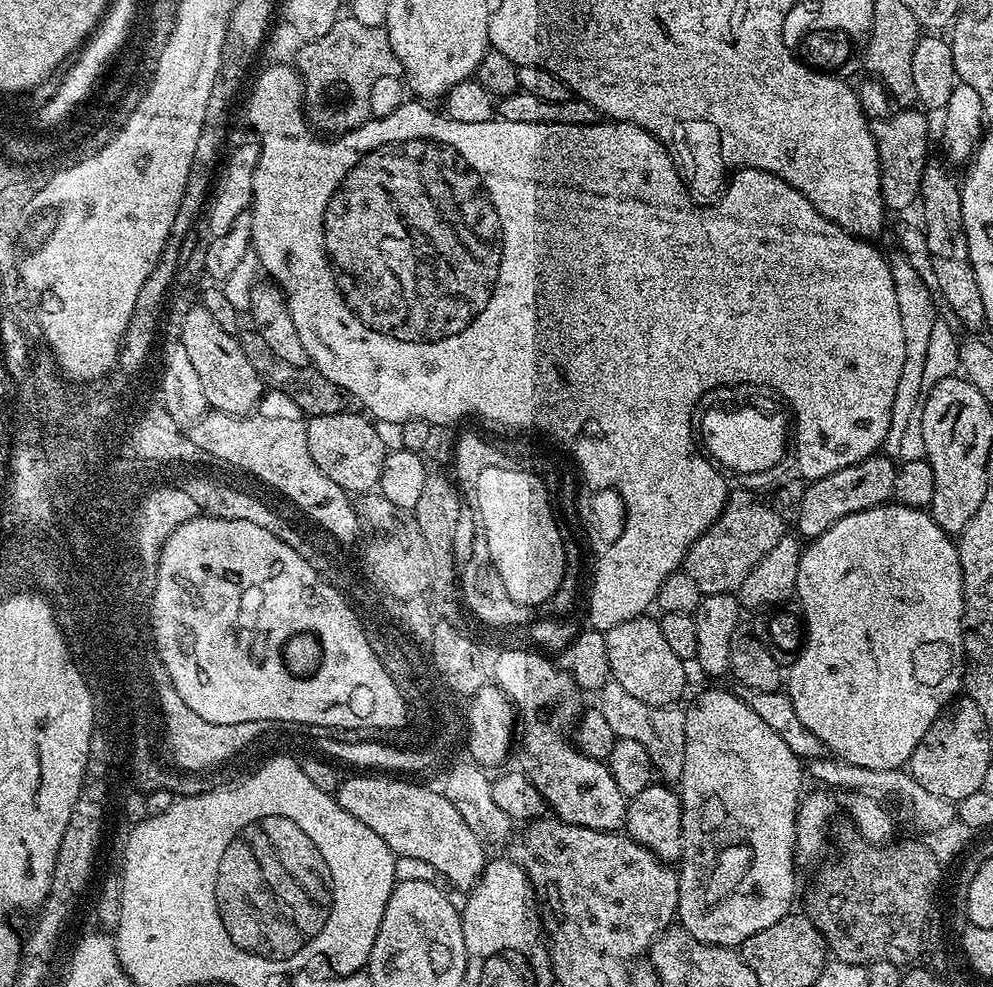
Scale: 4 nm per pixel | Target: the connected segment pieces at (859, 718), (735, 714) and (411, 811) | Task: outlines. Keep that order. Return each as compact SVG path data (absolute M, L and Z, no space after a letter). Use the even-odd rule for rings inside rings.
M889 502L877 508L862 510L834 522L830 530L815 537L812 544L803 549L798 562L798 582L795 599L800 600L799 611L806 629L804 647L800 655L787 669L786 691L790 702L794 702L794 711L798 713L798 722L810 730L822 741L825 749L833 757L846 764L862 766L866 770L900 770L907 765L914 754L922 734L930 730L934 718L940 716L943 708L957 699L964 678L964 579L960 565L960 549L957 541L934 522L931 511L923 508L911 508L905 504Z
M704 692L692 705L687 705L684 717L686 718L686 766L682 766L682 778L678 782L680 805L682 806L682 842L684 850L682 863L678 868L680 881L678 882L678 906L676 914L679 927L685 928L690 935L703 944L713 944L723 948L739 949L758 930L766 930L766 926L774 926L782 917L793 911L792 899L796 896L796 812L800 809L802 791L800 787L806 781L806 772L802 767L799 756L740 700L739 695L733 692Z
M392 774L364 775L368 776L344 776L339 781L334 795L342 810L354 814L354 818L358 818L362 826L370 826L370 830L374 830L374 834L378 834L378 838L382 838L382 842L386 842L388 849L396 856L419 858L433 866L437 877L445 876L454 887L464 888L463 890L473 888L482 870L488 865L490 856L489 853L484 853L484 841L478 838L478 834L474 834L474 830L470 830L470 826L466 826L466 822L462 822L462 814L454 810L453 804L445 798L443 791L436 789L435 792L424 784L411 784L408 781L411 779L397 778Z

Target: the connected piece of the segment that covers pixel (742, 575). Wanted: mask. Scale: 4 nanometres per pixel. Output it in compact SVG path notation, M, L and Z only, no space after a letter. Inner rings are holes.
M740 486L736 490L727 493L723 512L690 546L682 565L683 572L694 578L701 596L739 593L750 570L754 570L786 534L783 518L770 505L763 504L753 489Z

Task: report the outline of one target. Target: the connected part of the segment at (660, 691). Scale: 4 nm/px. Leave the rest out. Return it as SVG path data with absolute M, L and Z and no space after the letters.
M651 615L636 616L632 620L627 620L621 624L615 624L609 632L604 633L606 638L606 654L610 658L610 670L612 679L618 682L618 686L623 686L634 698L639 698L642 702L650 702L650 706L672 706L684 692L684 668L685 661L670 650L666 638L662 638L659 619Z

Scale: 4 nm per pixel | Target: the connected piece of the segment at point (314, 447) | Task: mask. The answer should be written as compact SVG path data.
M345 410L334 415L309 417L307 445L310 456L324 476L349 494L366 494L379 485L388 449L378 436L375 423L367 415L357 413Z

